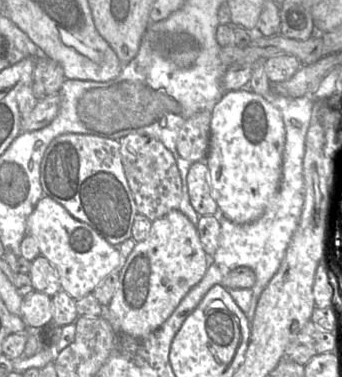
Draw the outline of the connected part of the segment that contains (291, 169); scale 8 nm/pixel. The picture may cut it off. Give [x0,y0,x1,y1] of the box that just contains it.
[210,84,315,324]

